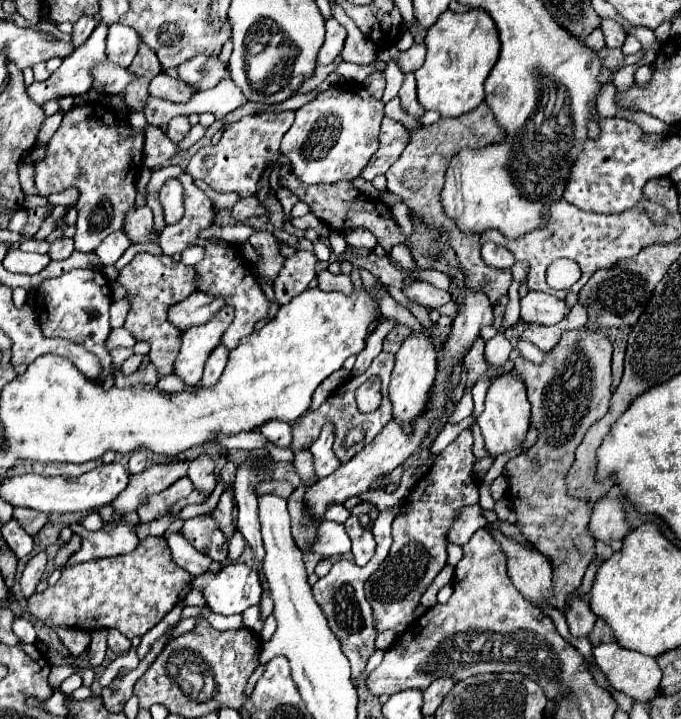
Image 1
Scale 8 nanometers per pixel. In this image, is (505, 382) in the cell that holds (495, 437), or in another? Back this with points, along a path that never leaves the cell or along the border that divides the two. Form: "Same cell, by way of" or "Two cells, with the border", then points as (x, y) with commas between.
Same cell, by way of (503, 416)

